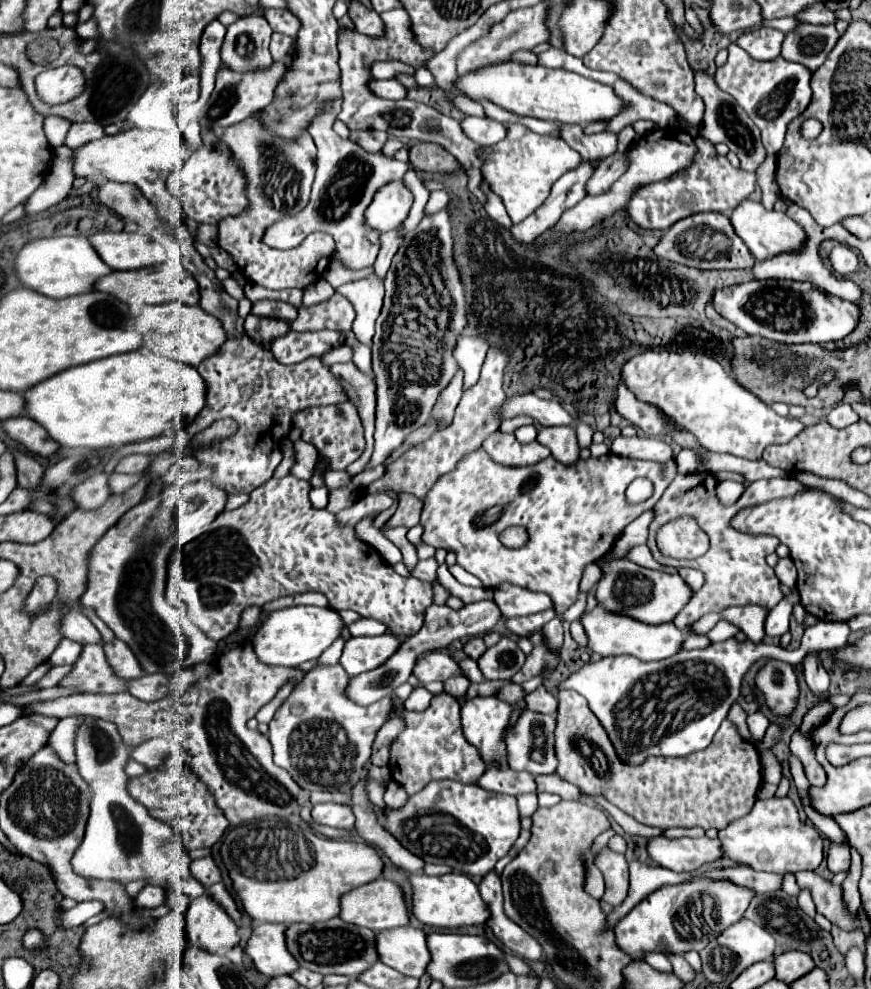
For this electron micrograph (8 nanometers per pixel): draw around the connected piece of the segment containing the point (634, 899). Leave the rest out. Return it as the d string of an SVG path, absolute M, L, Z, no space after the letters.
M723 859L723 861L719 861L719 863L705 865L705 867L701 867L699 871L685 875L685 873L673 873L673 871L669 871L669 869L665 869L665 867L647 865L647 863L641 863L641 861L631 861L631 863L629 863L629 873L631 873L631 889L629 889L629 895L627 895L625 903L621 903L621 905L617 905L617 907L613 909L613 915L607 915L605 929L613 929L621 917L625 917L639 901L643 901L649 893L657 891L659 887L679 885L679 883L689 881L689 879L695 877L695 875L707 873L707 871L711 871L711 869L717 869L717 867L729 867L729 865L737 865L737 863L731 861L731 859Z

